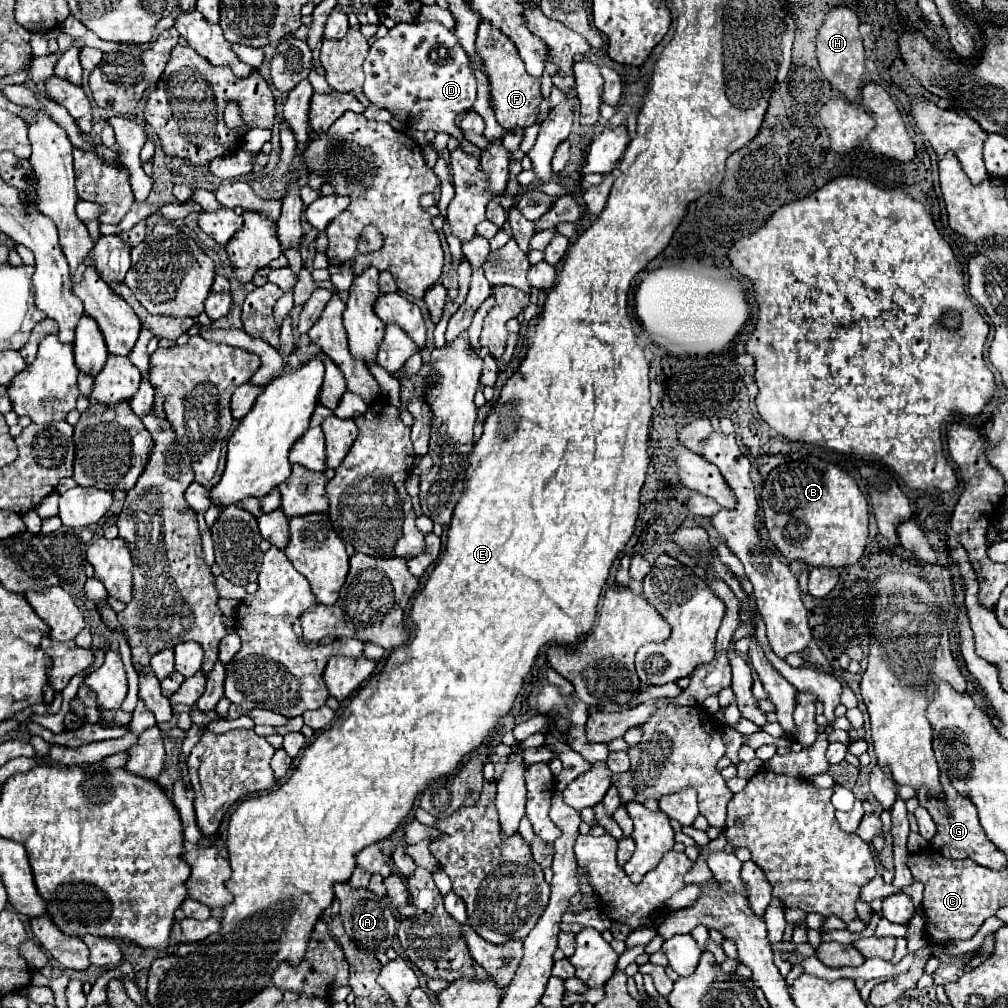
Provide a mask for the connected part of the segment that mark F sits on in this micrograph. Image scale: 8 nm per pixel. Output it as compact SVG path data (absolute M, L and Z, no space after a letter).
M483 19L479 25L479 33L477 33L477 53L481 55L485 63L485 71L493 87L497 123L507 131L513 131L515 127L533 125L537 121L539 105L543 101L541 81L533 79L525 71L525 65L521 63L521 57L517 55L517 47L513 47L513 41L501 31L497 31L497 27L493 27L487 19Z

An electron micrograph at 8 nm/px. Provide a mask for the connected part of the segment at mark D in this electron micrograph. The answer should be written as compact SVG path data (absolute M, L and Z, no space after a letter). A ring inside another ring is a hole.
M437 21L399 23L371 45L363 71L363 91L373 105L385 107L393 115L405 115L417 131L433 129L435 133L443 131L453 135L465 153L480 156L481 150L463 138L461 129L455 127L455 117L471 109L477 99L477 81L469 67L469 57L457 43L453 31Z

